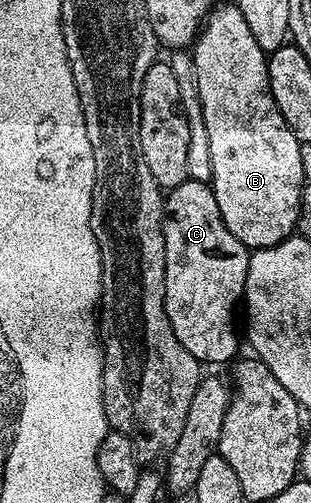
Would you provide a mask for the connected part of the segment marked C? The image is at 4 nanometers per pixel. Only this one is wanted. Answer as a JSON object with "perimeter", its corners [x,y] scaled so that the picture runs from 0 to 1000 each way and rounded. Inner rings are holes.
{"perimeter":[[[614,356],[531,384],[521,455],[534,507],[540,640],[579,688],[592,688],[592,696],[605,696],[605,704],[617,704],[617,712],[630,712],[640,724],[736,726],[768,706],[765,668],[752,662],[752,618],[762,612],[768,618],[791,584],[807,495],[785,491],[772,473],[759,473],[759,465],[746,465],[746,457],[720,449],[720,433],[707,433],[707,410],[695,410],[685,372]]]}

